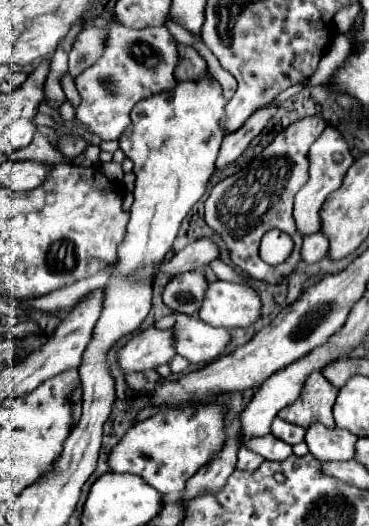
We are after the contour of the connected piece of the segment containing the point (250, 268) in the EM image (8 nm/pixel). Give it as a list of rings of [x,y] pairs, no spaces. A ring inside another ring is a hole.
[[[304,117],[292,123],[256,159],[252,159],[252,163],[244,171],[238,171],[216,183],[206,199],[206,223],[222,237],[222,241],[230,249],[232,263],[254,279],[278,283],[300,263],[302,237],[296,231],[292,219],[292,203],[296,191],[308,181],[308,149],[324,129],[326,123],[320,117]],[[270,229],[280,229],[294,241],[290,257],[280,265],[268,265],[258,255],[260,239]]]

